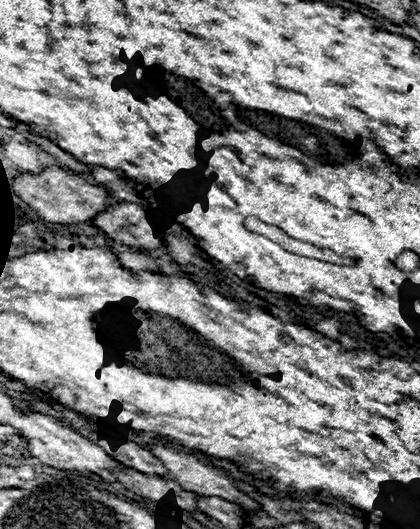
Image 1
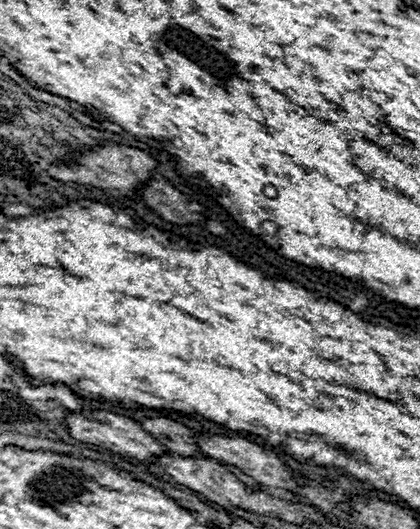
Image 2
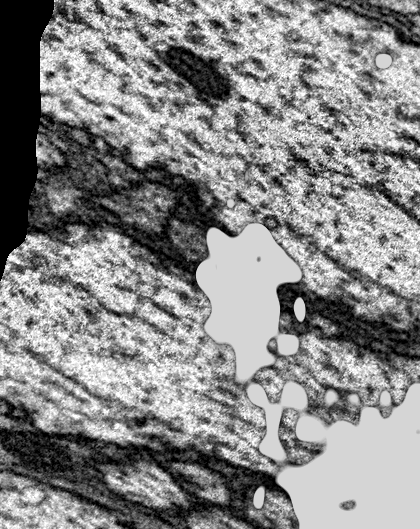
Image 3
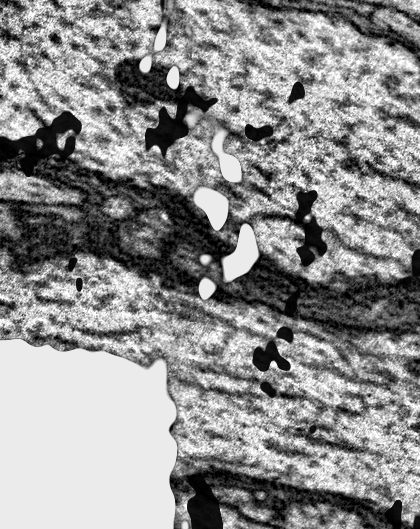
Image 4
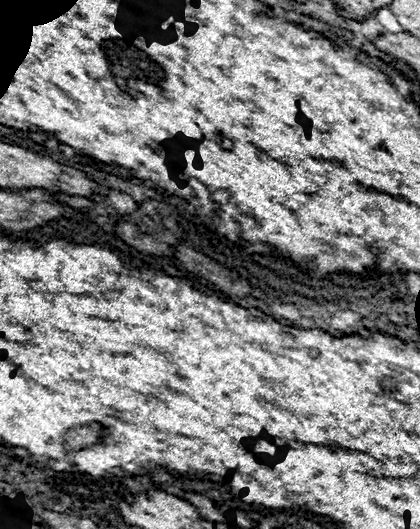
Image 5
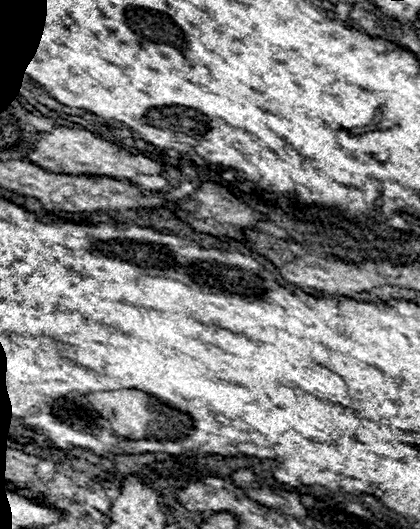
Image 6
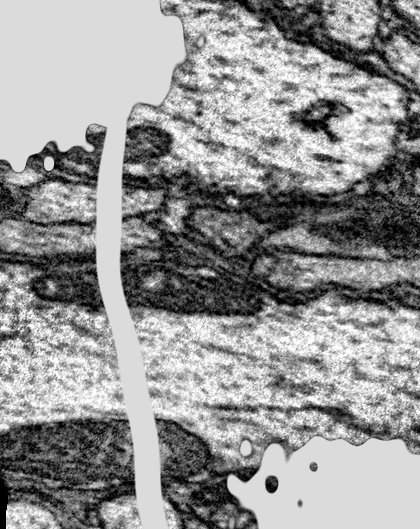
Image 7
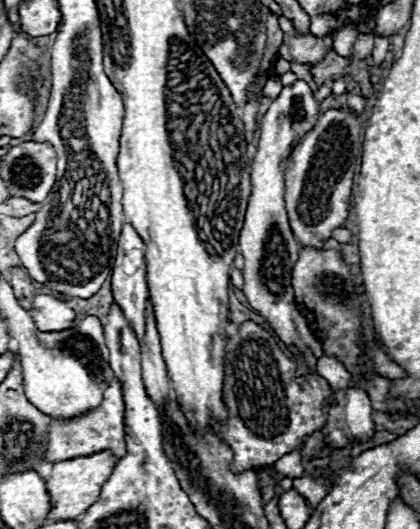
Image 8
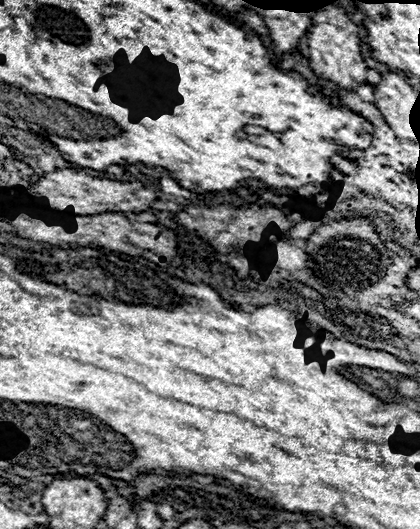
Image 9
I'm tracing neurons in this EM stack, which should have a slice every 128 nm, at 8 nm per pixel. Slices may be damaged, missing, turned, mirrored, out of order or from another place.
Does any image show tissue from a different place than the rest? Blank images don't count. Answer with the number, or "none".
8

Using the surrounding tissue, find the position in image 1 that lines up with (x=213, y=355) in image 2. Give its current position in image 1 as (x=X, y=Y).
(x=198, y=386)

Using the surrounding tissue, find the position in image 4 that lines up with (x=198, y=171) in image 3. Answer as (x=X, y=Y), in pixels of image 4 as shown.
(x=172, y=185)

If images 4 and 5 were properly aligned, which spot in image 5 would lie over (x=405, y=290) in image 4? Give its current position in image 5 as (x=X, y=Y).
(x=380, y=306)

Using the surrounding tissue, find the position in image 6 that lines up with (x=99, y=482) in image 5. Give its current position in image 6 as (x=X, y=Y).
(x=137, y=461)

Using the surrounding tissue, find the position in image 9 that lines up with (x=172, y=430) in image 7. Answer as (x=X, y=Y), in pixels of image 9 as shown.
(x=105, y=427)

